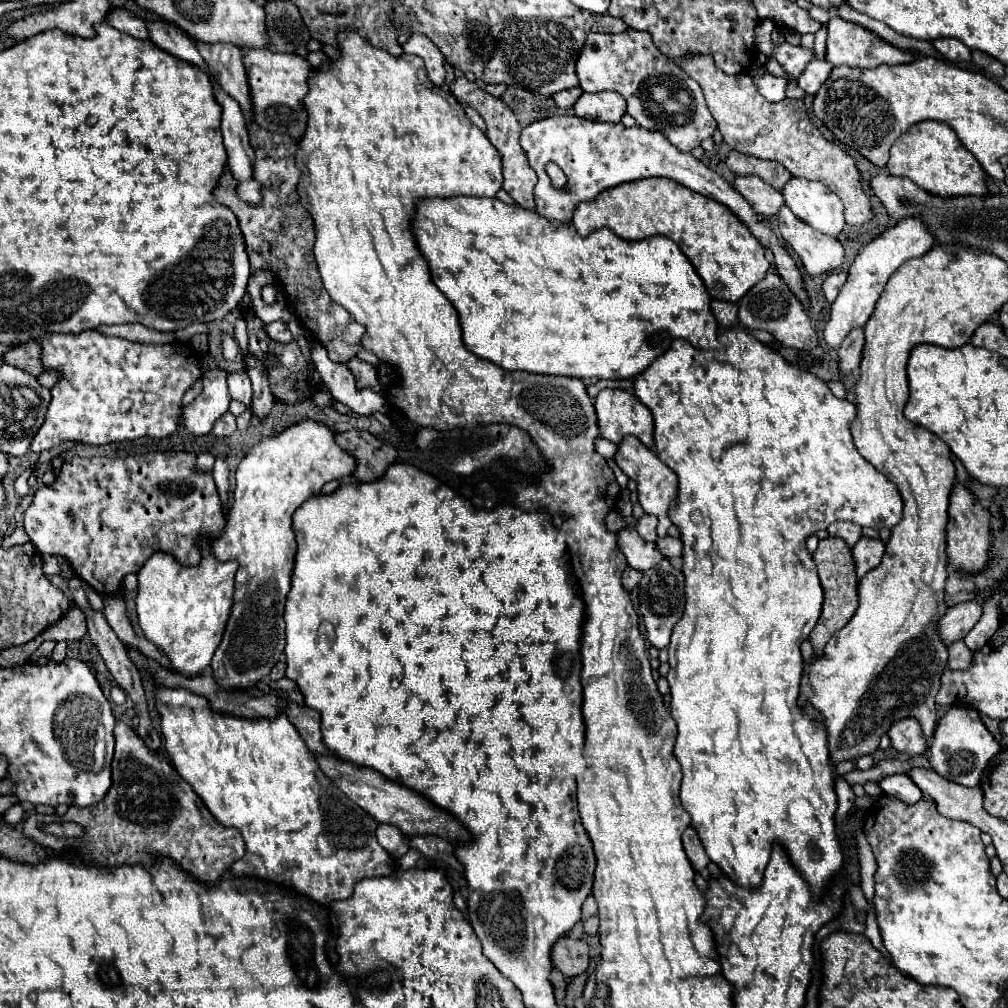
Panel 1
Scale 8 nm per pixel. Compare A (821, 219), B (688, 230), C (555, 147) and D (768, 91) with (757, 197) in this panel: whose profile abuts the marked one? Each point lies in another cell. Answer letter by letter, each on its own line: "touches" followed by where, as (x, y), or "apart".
A: touches (783, 197)
B: apart
C: touches (747, 201)
D: apart

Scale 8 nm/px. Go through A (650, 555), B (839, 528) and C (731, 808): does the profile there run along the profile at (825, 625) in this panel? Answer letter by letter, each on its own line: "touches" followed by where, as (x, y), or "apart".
A: apart
B: touches (842, 539)
C: touches (822, 591)

